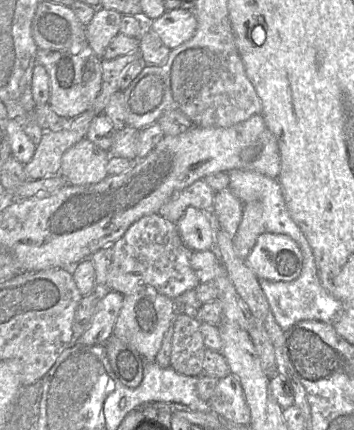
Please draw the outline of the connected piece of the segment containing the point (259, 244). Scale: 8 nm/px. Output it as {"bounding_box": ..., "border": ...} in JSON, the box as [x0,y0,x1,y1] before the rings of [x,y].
{"bounding_box":[245,232,303,282],"border":[[[267,232],[257,237],[245,261],[258,279],[271,282],[293,281],[303,266],[302,252],[291,237]]]}

